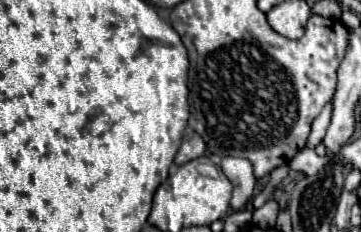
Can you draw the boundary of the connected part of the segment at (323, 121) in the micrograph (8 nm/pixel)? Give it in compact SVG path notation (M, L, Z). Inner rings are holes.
M327 102L323 112L313 122L313 128L311 128L311 134L309 134L309 140L307 140L309 148L315 148L323 140L323 136L327 132L327 126L331 122L331 112L333 112L333 102Z

